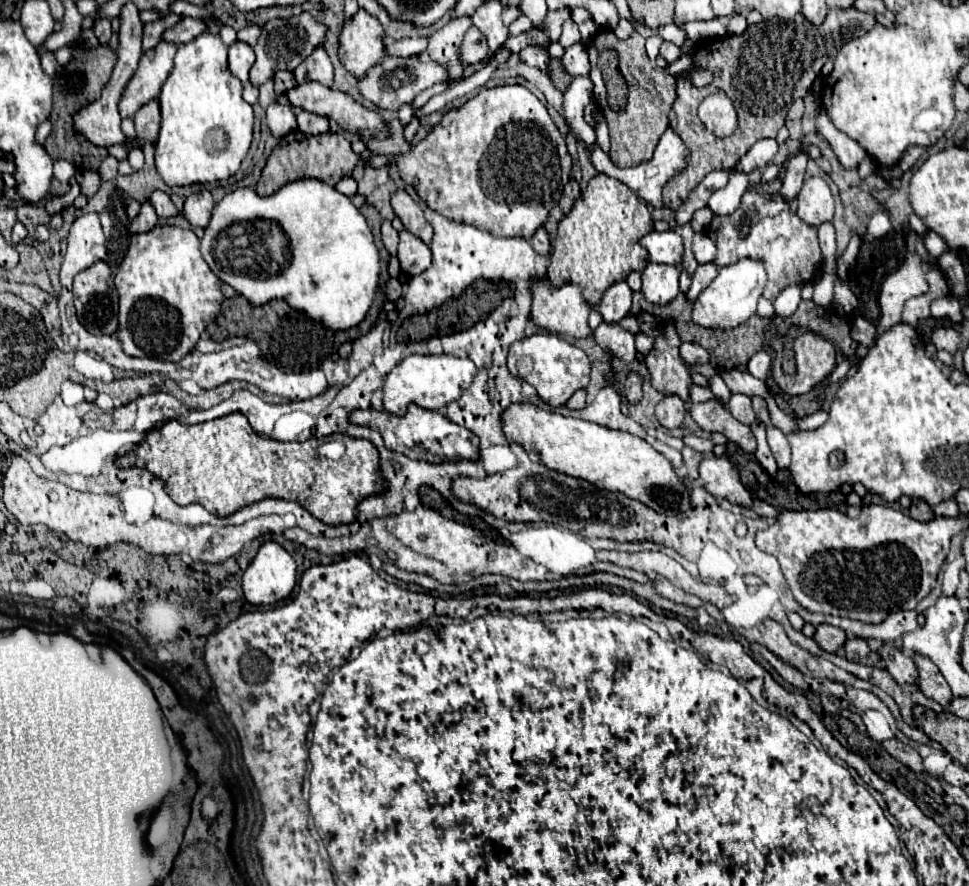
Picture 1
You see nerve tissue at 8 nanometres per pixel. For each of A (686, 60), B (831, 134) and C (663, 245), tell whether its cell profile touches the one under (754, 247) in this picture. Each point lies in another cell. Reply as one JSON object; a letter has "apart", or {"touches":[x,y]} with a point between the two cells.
{"A":"apart","B":"apart","C":"apart"}

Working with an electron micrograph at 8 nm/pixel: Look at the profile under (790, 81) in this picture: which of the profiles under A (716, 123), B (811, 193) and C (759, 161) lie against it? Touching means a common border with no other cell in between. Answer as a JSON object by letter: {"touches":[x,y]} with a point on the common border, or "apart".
{"A":{"touches":[705,124]},"B":"apart","C":{"touches":[750,147]}}

